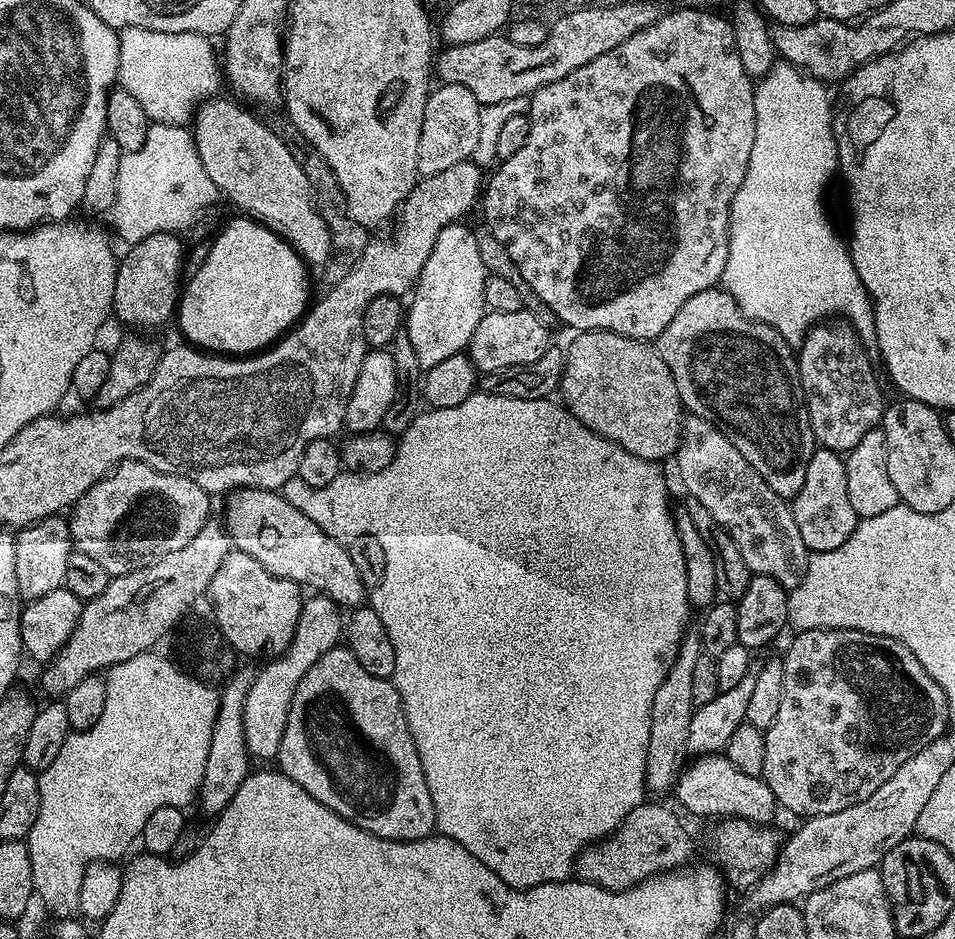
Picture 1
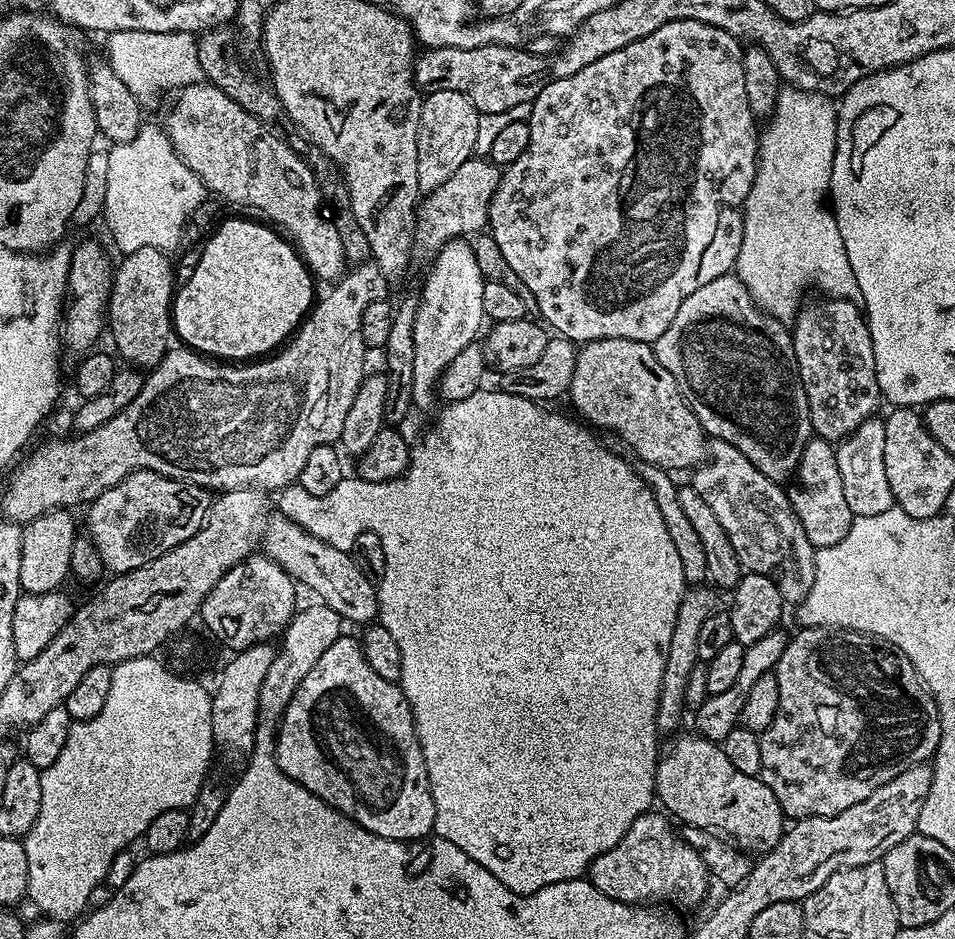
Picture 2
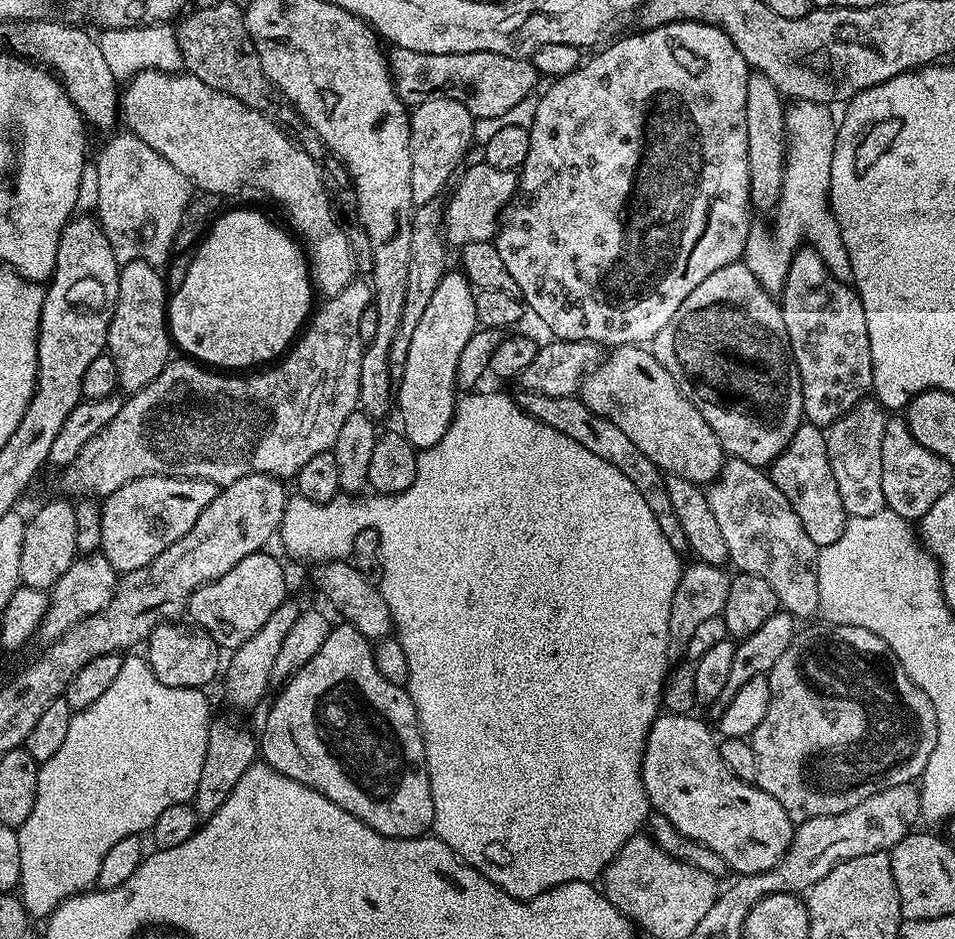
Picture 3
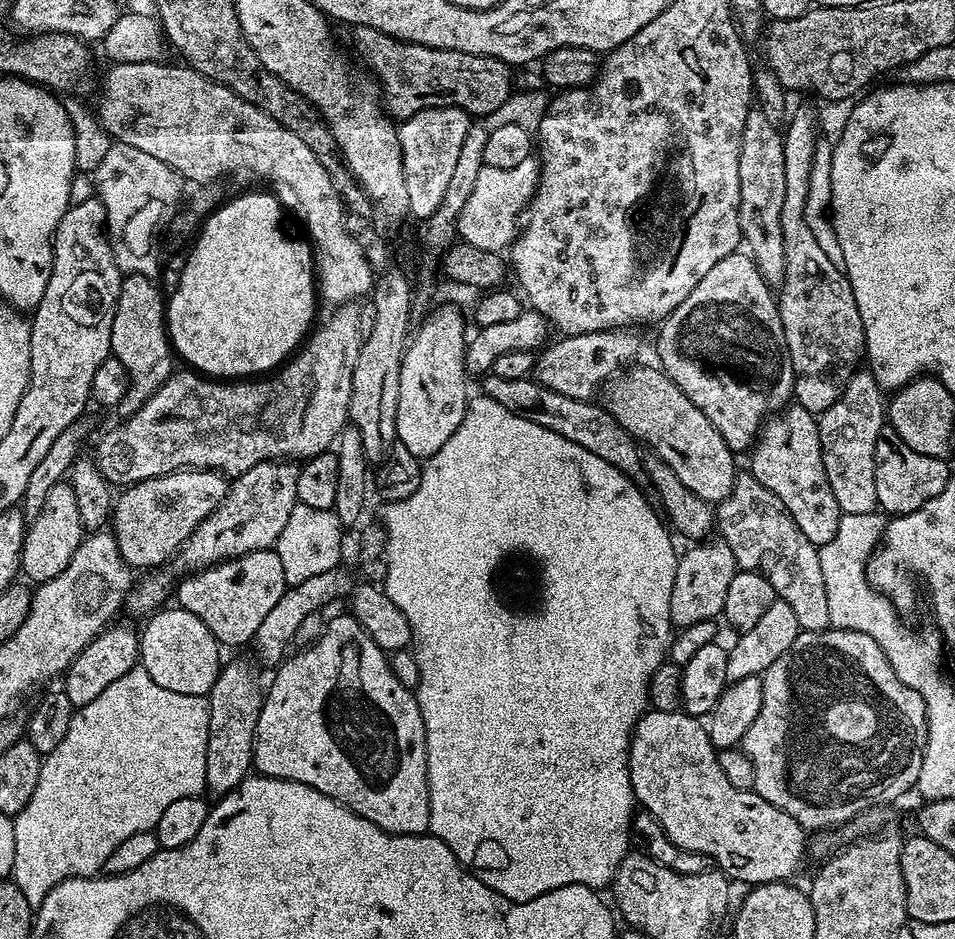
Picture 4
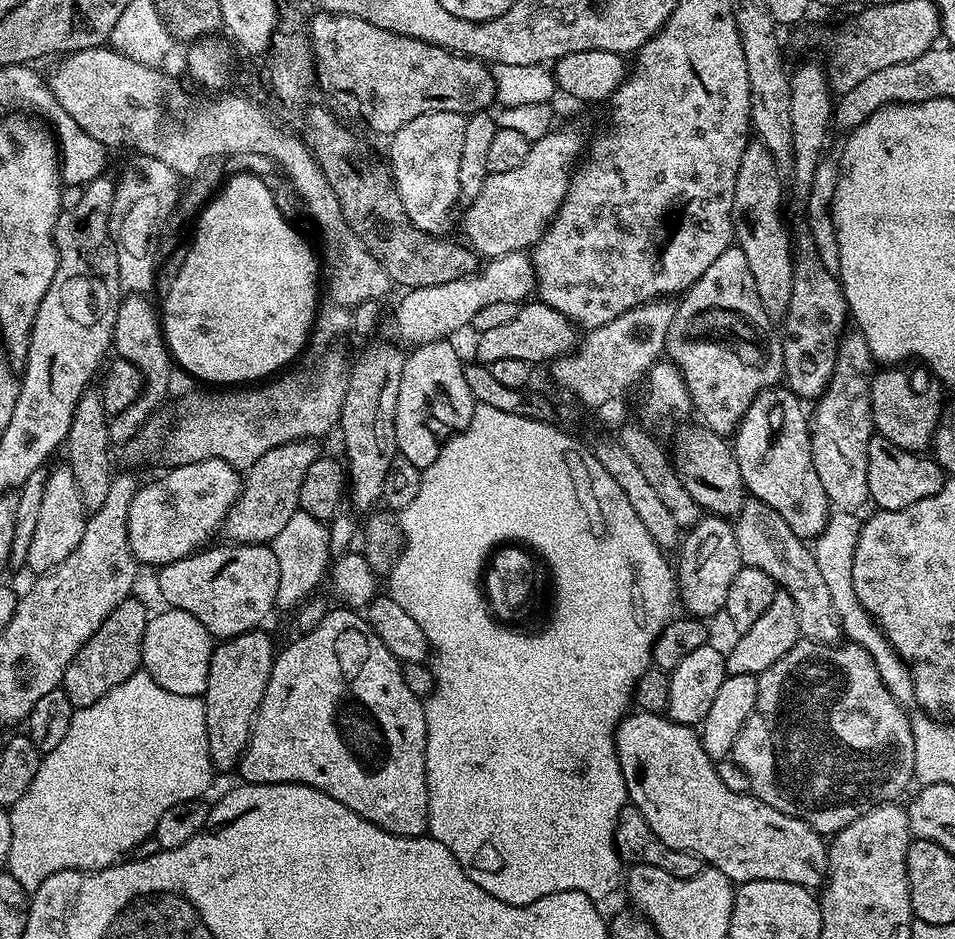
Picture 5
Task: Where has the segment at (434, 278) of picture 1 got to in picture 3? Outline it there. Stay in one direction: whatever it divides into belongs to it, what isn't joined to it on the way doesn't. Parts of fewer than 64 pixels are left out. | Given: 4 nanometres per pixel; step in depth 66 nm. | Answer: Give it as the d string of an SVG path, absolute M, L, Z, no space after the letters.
M445 271L442 282L438 282L438 290L434 290L414 329L414 338L410 338L410 350L406 354L404 378L398 384L398 408L400 404L400 420L404 423L402 431L417 450L442 442L442 434L446 434L456 413L458 358L466 342L470 342L478 330L474 289L463 271L452 271Z

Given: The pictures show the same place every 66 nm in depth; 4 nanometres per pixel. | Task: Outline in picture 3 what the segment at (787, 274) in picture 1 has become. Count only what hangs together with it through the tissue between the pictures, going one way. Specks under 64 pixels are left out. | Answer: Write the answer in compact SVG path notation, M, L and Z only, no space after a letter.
M797 100L785 111L784 131L786 136L786 151L784 153L784 185L780 187L780 199L774 205L776 217L772 220L772 233L763 232L758 226L753 227L748 236L743 252L743 263L748 265L754 278L760 280L762 287L773 294L784 291L784 283L788 280L788 271L792 256L801 247L800 236L805 236L807 243L820 253L826 266L838 279L848 282L852 279L850 258L846 254L846 246L842 246L842 234L838 230L838 222L831 212L824 216L824 208L828 205L828 191L824 188L824 152L834 154L836 145L837 117L832 117L833 109L827 104L815 104L805 100Z

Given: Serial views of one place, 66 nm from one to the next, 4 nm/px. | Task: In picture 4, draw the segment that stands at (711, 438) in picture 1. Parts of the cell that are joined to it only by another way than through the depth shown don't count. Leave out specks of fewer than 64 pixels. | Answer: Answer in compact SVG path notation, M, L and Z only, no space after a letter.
M744 470L737 475L732 493L725 500L721 500L714 512L714 520L718 525L719 535L730 546L730 550L734 550L734 558L736 559L737 569L746 572L760 572L770 582L770 586L774 586L777 597L782 602L787 602L794 609L794 614L798 617L801 629L805 632L822 632L830 625L830 610L826 607L826 582L822 582L822 562L820 561L820 549L817 545L810 542L810 538L806 538L806 534L802 534L802 530L798 530L798 526L794 522L794 518L790 518L790 514L786 510L786 506L782 506L782 498L778 498L774 494L770 494L770 490L766 490L766 486L762 486L762 482L758 482L758 478L754 478L751 471Z

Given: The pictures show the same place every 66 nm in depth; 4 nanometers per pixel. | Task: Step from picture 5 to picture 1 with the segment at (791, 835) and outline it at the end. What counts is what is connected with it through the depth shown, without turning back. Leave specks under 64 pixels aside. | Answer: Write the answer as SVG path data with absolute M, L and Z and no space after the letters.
M722 754L701 756L693 761L693 764L691 761L681 771L674 789L674 796L680 799L679 807L685 813L688 811L696 816L748 820L751 824L764 826L778 812L776 796L763 778L742 774L742 770L738 770L738 766L734 766L734 762L730 762Z

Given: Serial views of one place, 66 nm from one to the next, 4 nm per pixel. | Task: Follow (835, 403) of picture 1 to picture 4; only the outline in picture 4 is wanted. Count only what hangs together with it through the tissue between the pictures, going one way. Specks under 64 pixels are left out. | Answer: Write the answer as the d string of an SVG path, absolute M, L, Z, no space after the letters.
M808 104L796 108L796 121L786 128L786 151L788 153L788 198L786 201L786 243L788 246L788 273L784 275L782 291L778 296L778 307L782 318L782 330L786 334L786 346L790 350L790 362L794 370L795 403L807 412L824 412L844 392L848 379L857 371L865 355L862 314L858 314L858 302L854 302L854 290L850 286L844 269L834 266L826 253L818 246L813 231L806 222L806 198L812 196L812 171L816 153L816 112Z

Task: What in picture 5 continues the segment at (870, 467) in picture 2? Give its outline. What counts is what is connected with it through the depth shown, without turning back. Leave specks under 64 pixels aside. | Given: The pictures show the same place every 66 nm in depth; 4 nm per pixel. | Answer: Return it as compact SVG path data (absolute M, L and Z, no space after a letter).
M858 330L845 331L836 350L836 365L828 389L815 401L816 413L810 416L812 457L818 478L826 489L833 509L842 512L861 511L868 499L868 447L874 435L872 426L872 377L874 361L866 338Z

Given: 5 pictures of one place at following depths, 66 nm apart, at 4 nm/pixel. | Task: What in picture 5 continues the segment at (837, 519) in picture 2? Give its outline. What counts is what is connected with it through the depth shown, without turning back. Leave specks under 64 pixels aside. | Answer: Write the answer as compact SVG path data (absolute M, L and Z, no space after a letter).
M786 386L767 388L758 394L750 404L750 410L742 418L742 422L734 433L734 451L738 458L738 470L742 470L744 487L749 497L766 502L782 518L786 518L786 526L794 530L805 542L815 541L822 534L830 515L830 505L826 498L826 489L818 478L818 470L814 468L812 457L812 429L810 416L799 396Z

